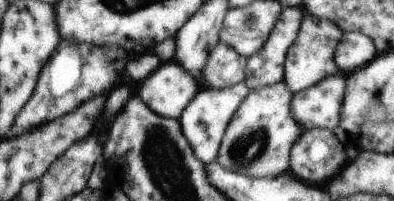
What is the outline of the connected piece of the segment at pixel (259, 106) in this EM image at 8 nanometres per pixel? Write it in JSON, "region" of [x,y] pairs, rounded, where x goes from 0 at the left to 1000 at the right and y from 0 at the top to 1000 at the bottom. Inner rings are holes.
{"region":[[[721,403],[690,428],[640,443],[586,587],[561,697],[551,806],[602,861],[680,886],[731,851],[736,741],[769,662],[739,572],[744,463]]]}

